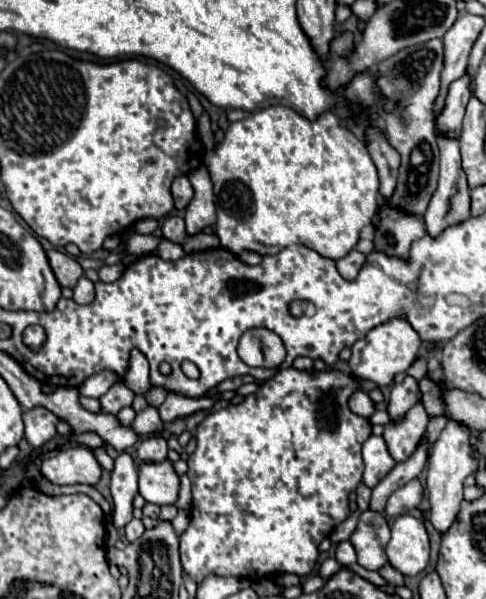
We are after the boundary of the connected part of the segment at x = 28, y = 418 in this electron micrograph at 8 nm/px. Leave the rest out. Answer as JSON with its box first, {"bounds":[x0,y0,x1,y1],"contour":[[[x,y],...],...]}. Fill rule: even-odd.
{"bounds":[23,408,57,448],"contour":[[[31,408],[23,412],[23,424],[25,424],[25,438],[33,448],[43,446],[47,440],[55,436],[55,426],[57,426],[57,416],[49,412],[47,408]]]}

